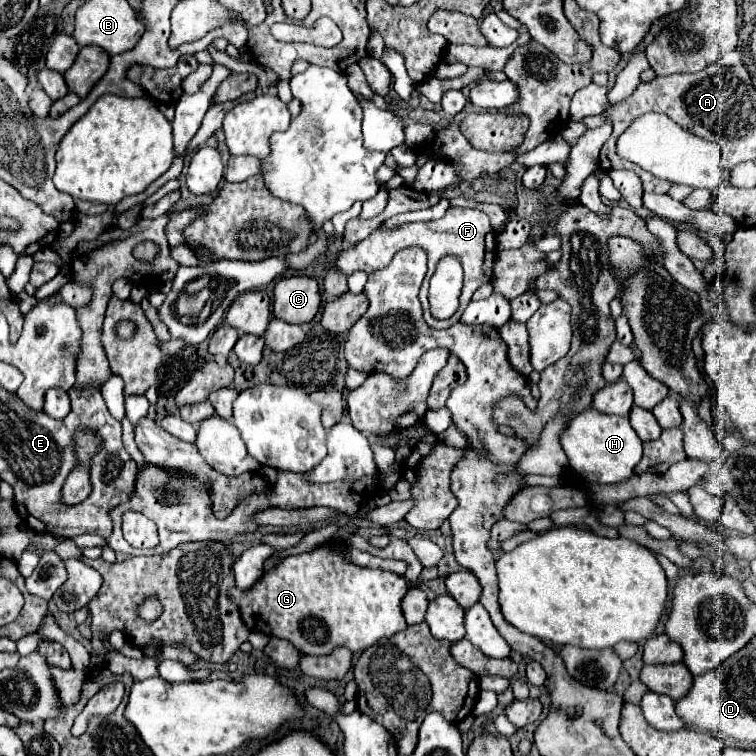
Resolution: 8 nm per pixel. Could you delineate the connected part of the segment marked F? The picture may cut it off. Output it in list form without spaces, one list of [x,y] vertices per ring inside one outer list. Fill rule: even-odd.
[[[449,206],[447,214],[441,220],[431,220],[431,222],[417,222],[417,224],[403,224],[395,230],[375,230],[369,238],[365,238],[363,242],[355,244],[349,250],[343,250],[339,254],[339,258],[335,262],[331,262],[331,268],[339,270],[345,276],[351,276],[353,272],[367,272],[373,274],[375,270],[381,270],[385,266],[389,266],[391,258],[395,252],[399,252],[401,248],[407,246],[419,246],[427,252],[429,258],[429,272],[427,272],[427,288],[421,288],[419,292],[419,300],[423,304],[423,318],[431,328],[449,328],[455,322],[459,322],[465,306],[471,302],[473,292],[491,280],[493,276],[493,262],[497,258],[497,246],[495,246],[495,232],[489,224],[489,216],[481,210],[473,210],[473,208],[459,208],[459,206]],[[445,254],[455,254],[461,258],[463,270],[465,270],[465,280],[463,280],[463,292],[461,292],[461,304],[459,310],[449,318],[449,320],[435,320],[429,312],[429,302],[427,302],[427,290],[429,290],[429,278],[435,272],[435,264],[439,262],[441,256]]]

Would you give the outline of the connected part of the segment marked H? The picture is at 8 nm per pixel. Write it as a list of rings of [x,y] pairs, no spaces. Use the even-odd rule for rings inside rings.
[[[589,408],[577,414],[563,432],[563,450],[569,458],[569,466],[589,482],[613,484],[623,482],[633,474],[633,468],[641,460],[641,440],[631,428],[627,418],[607,416]]]

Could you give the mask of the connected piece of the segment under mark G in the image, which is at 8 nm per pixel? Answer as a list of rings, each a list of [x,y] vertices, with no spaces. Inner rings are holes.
[[[329,540],[309,552],[287,556],[251,588],[229,588],[229,600],[239,608],[249,630],[285,638],[309,656],[325,656],[339,646],[363,652],[373,642],[405,630],[407,622],[401,610],[401,600],[407,594],[405,578],[347,562],[341,552],[343,542]]]

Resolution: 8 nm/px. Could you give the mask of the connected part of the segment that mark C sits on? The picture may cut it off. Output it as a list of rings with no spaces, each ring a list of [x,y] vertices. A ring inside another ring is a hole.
[[[287,276],[273,290],[273,316],[289,324],[309,324],[321,308],[321,294],[315,278]]]

